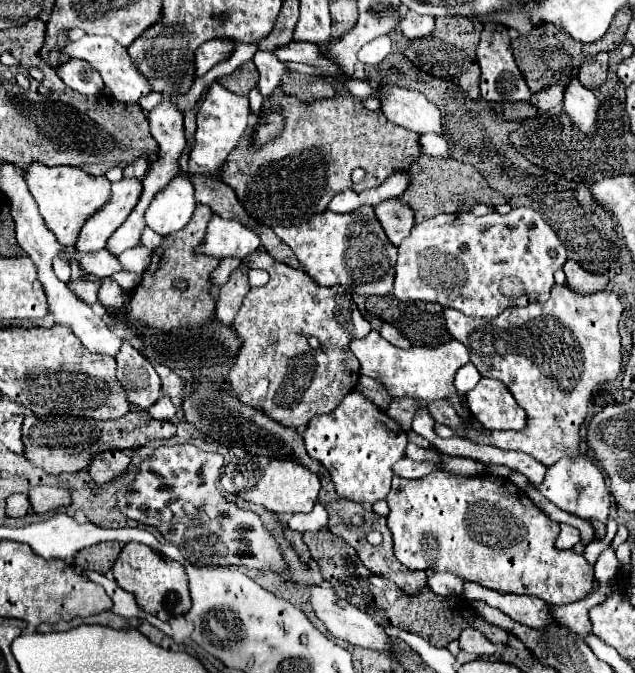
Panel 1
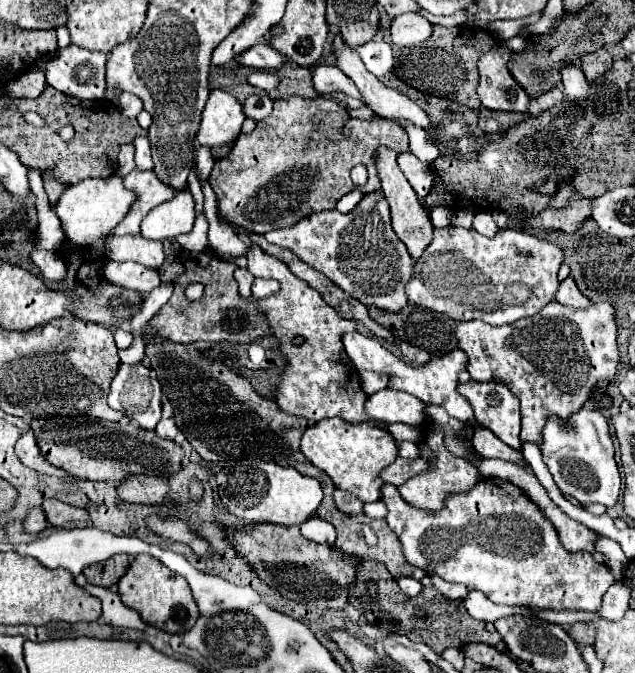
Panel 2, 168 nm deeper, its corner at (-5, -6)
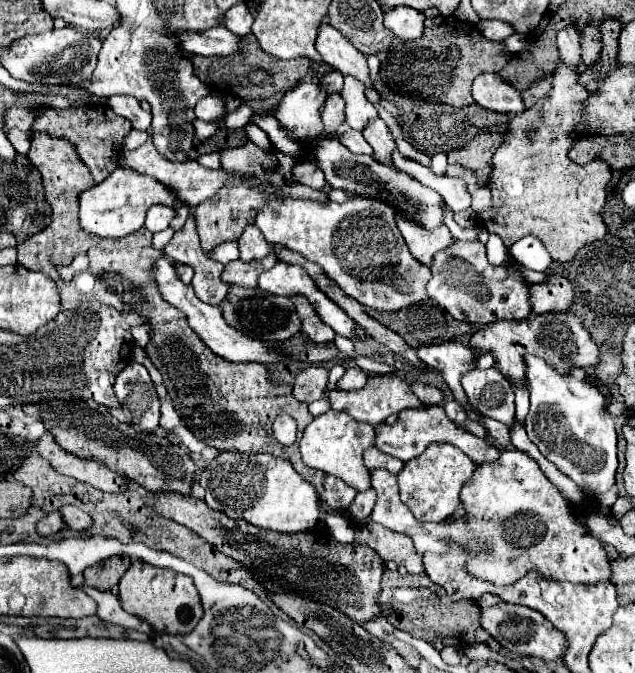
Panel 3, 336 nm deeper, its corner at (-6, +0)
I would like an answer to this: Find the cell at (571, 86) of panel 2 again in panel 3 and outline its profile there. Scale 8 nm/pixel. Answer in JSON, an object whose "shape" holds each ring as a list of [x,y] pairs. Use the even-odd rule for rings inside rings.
{"shape":[[[567,27],[557,33],[557,45],[559,55],[565,65],[579,65],[581,63],[581,51],[579,51],[579,33],[575,27]]]}

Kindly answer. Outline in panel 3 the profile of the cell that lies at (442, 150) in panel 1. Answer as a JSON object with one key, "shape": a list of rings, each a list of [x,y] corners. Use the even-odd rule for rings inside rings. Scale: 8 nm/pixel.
{"shape":[[[328,93],[321,119],[325,133],[337,132],[345,120],[345,103],[340,94]]]}

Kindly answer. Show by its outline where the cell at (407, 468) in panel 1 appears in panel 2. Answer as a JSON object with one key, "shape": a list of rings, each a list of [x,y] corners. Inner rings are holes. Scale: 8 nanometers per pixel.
{"shape":[[[396,459],[392,465],[388,465],[382,473],[380,479],[384,483],[392,483],[392,485],[404,485],[412,475],[420,475],[424,471],[428,471],[430,463],[426,459]]]}

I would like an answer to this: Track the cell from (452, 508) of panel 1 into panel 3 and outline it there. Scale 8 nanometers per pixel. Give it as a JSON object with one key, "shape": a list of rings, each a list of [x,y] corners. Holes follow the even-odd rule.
{"shape":[[[505,451],[505,457],[501,457],[497,463],[479,465],[473,473],[473,479],[461,489],[465,517],[441,523],[417,521],[399,499],[395,475],[387,473],[385,469],[371,471],[371,483],[377,491],[377,503],[371,513],[373,521],[391,531],[409,535],[419,555],[445,555],[449,543],[457,541],[461,547],[471,549],[467,571],[477,579],[489,581],[497,587],[513,585],[513,581],[519,581],[529,571],[537,571],[547,581],[587,585],[611,579],[611,561],[605,547],[587,535],[581,523],[575,521],[565,499],[559,495],[555,485],[547,481],[539,465],[527,453]],[[517,523],[523,523],[521,535],[513,533]]]}

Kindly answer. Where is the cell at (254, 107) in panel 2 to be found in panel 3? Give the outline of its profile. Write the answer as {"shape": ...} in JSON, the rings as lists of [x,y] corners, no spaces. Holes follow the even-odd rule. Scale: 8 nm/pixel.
{"shape":[[[241,103],[235,111],[227,113],[227,117],[223,119],[223,125],[227,129],[241,129],[251,121],[251,117],[253,117],[253,109],[247,103]]]}

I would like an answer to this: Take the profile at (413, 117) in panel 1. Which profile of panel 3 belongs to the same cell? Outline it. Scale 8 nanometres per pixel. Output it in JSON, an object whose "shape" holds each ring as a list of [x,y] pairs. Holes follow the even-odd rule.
{"shape":[[[321,25],[315,45],[323,61],[329,63],[333,69],[363,81],[365,87],[373,87],[369,79],[369,67],[365,55],[359,49],[355,49],[353,43],[349,43],[349,39],[343,37],[335,27]]]}

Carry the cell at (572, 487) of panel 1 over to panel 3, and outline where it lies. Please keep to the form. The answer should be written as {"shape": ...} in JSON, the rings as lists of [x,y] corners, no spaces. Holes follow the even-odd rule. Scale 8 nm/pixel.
{"shape":[[[529,355],[525,357],[527,363],[527,383],[531,393],[531,409],[527,415],[527,435],[539,447],[539,451],[555,463],[555,467],[573,479],[587,495],[599,497],[601,493],[609,491],[615,485],[615,471],[617,471],[617,433],[615,421],[607,413],[605,397],[599,393],[597,387],[589,385],[587,381],[577,379],[575,375],[559,375],[551,365],[543,359]]]}

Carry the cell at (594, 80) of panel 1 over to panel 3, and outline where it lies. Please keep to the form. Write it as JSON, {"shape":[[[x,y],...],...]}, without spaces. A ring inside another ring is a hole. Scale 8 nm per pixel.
{"shape":[[[587,25],[581,33],[581,59],[585,67],[591,67],[599,59],[601,49],[603,49],[601,31],[595,25]]]}

